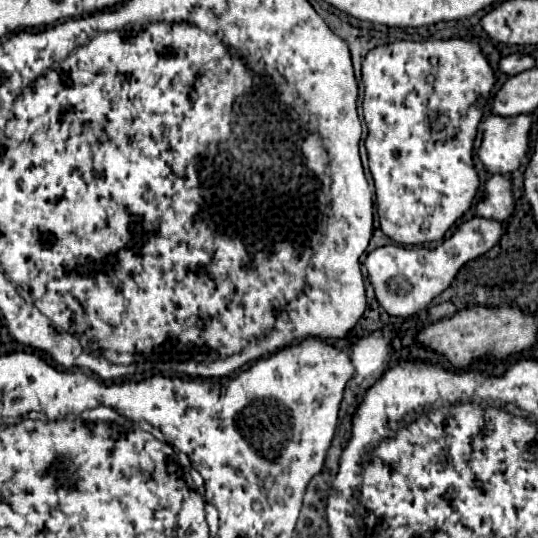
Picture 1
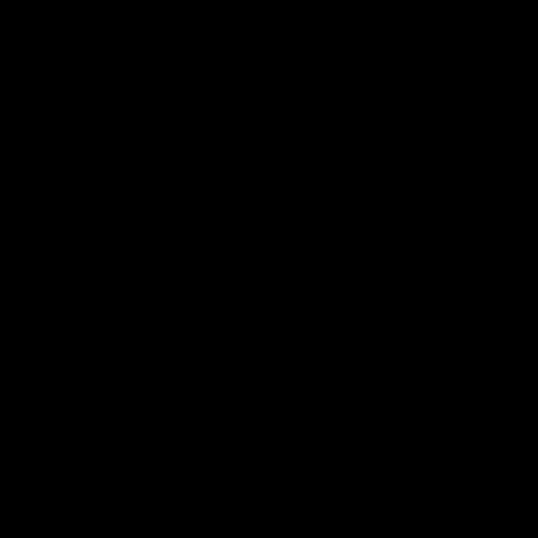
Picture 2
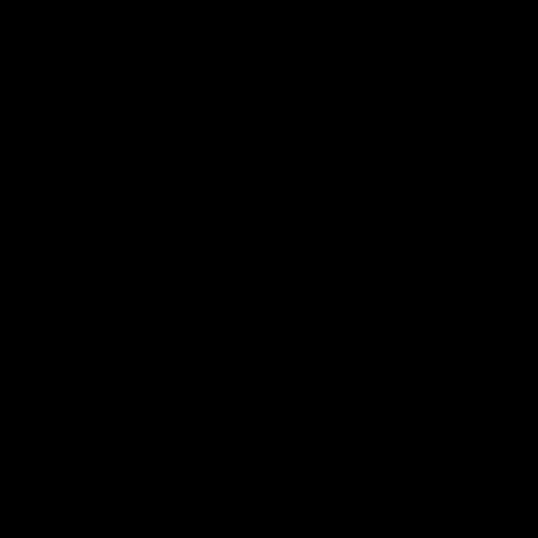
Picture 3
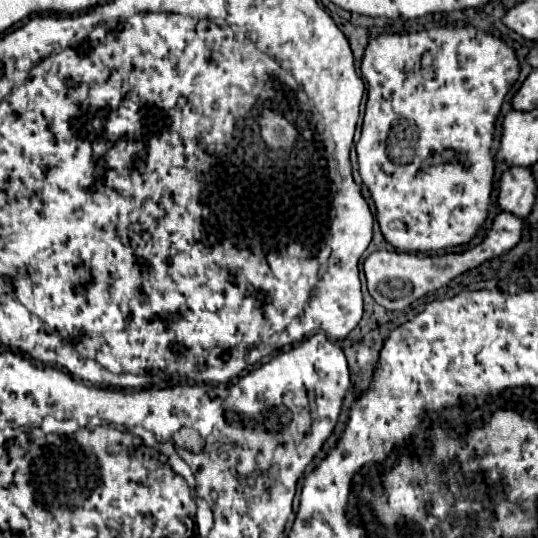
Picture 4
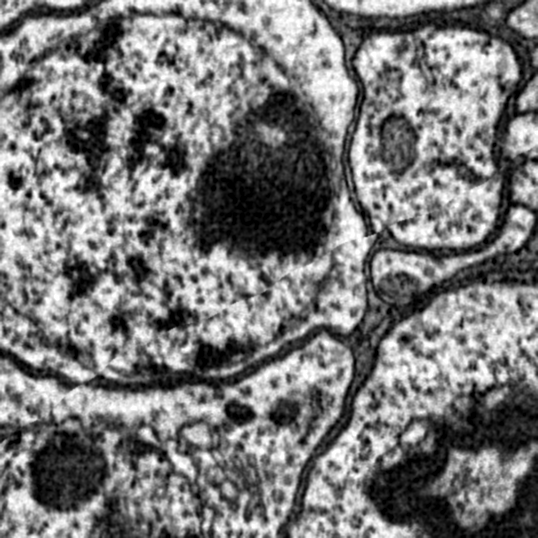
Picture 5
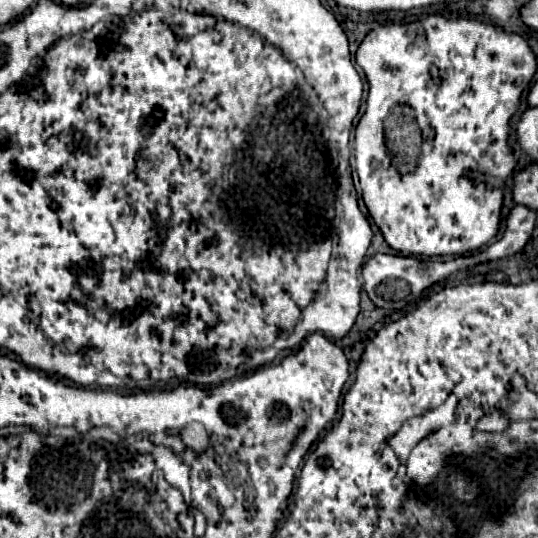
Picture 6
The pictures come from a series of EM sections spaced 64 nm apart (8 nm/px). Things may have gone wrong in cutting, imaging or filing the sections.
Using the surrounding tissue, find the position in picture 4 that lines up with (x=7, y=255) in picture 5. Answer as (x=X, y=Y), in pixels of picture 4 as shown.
(x=13, y=251)

